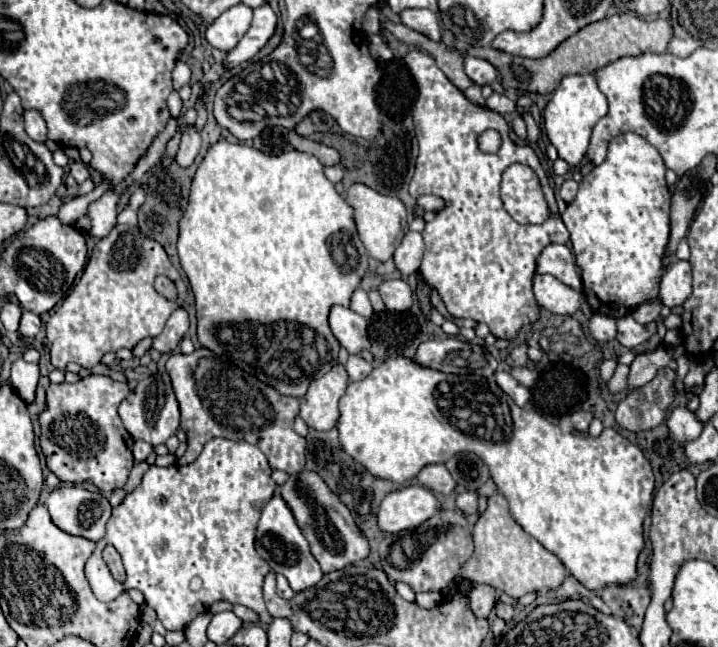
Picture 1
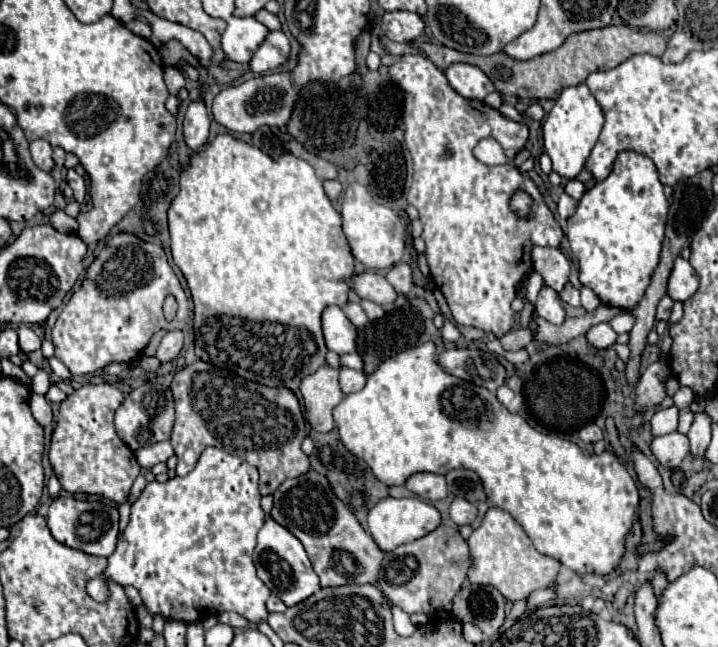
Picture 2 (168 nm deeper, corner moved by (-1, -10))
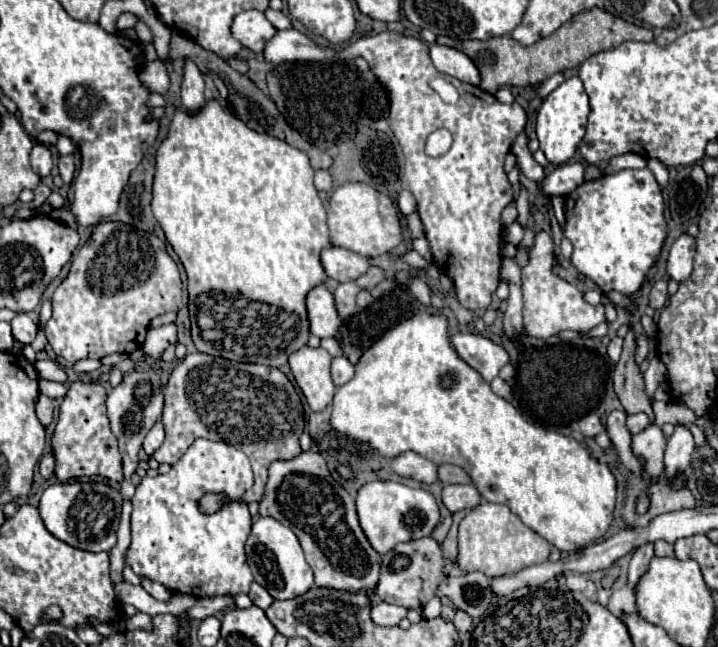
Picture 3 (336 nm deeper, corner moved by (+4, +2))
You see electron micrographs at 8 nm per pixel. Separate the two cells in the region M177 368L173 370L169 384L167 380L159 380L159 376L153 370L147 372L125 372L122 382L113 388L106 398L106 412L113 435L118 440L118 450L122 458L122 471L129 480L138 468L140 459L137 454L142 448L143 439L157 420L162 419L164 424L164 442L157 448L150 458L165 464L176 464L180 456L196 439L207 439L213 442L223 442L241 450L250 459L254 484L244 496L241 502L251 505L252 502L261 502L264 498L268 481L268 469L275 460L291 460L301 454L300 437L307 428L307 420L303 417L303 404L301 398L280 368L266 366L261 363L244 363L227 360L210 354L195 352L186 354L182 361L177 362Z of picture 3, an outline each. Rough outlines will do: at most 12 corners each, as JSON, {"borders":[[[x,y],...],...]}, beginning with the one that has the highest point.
{"borders":[[[186,354],[163,389],[176,464],[196,439],[250,459],[264,498],[301,454],[301,398],[280,368]],[[125,372],[106,398],[122,471],[138,468],[143,439],[164,408],[164,380]]]}

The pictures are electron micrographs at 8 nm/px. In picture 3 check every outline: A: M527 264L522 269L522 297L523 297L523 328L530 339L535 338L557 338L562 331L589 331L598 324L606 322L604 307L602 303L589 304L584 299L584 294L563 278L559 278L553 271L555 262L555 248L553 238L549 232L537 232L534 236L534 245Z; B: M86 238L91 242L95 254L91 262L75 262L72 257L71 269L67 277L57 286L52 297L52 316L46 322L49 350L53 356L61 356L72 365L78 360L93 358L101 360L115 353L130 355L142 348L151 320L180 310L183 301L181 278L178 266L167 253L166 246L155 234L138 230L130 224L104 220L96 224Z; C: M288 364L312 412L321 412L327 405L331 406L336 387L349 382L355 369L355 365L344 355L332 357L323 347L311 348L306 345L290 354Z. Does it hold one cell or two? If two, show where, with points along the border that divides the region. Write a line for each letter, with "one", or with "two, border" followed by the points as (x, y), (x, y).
A: one
B: one
C: two, border (333, 357), (330, 361), (329, 373), (335, 387)

